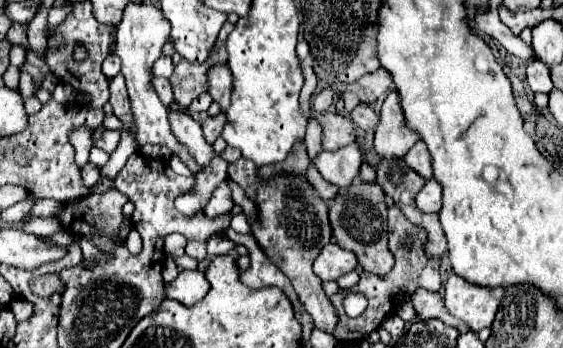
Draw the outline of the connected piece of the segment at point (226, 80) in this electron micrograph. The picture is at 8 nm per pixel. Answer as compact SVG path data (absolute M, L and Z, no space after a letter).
M213 66L209 70L209 88L207 92L211 94L211 98L221 106L221 110L225 112L231 106L231 90L233 90L233 74L227 66Z

